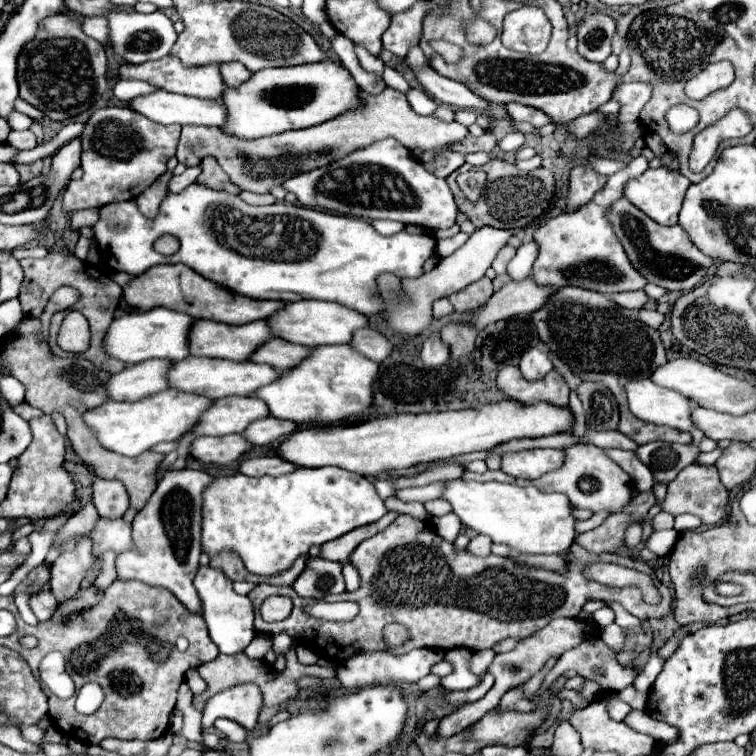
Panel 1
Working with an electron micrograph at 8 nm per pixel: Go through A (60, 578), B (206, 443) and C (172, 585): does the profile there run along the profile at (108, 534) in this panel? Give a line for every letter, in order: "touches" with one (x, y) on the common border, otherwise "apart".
A: touches (91, 542)
B: apart
C: touches (132, 541)

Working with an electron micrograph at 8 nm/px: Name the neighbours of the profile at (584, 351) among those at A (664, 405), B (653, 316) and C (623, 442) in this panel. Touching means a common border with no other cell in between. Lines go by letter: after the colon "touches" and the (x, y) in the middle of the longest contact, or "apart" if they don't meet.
A: touches (647, 421)
B: touches (644, 322)
C: touches (627, 436)

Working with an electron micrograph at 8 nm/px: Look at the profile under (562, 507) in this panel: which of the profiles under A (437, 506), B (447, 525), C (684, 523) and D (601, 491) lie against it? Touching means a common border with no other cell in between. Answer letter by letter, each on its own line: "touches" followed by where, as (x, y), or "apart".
A: touches (447, 502)
B: touches (458, 519)
C: apart
D: touches (541, 491)

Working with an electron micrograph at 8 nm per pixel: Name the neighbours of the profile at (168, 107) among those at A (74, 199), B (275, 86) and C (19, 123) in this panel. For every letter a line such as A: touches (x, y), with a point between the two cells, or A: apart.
A: touches (151, 119)
B: touches (225, 112)
C: apart

